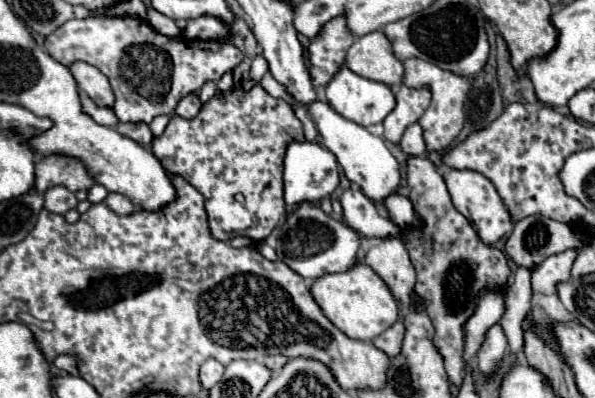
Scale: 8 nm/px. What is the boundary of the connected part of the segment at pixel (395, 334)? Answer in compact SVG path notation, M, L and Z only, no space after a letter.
M401 321L393 323L387 331L383 331L381 335L377 335L371 343L381 349L383 353L387 353L389 357L395 357L401 351L401 343L403 343L403 335L405 335L405 327Z

